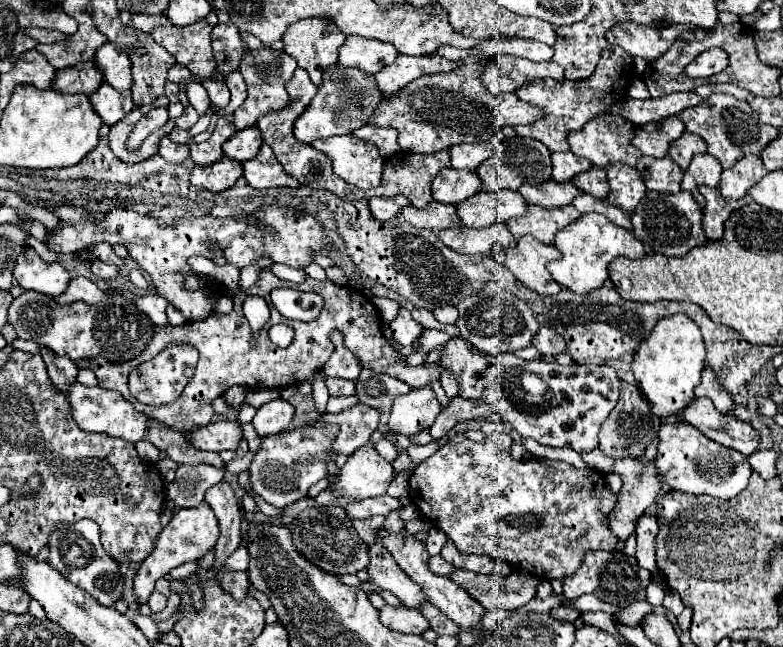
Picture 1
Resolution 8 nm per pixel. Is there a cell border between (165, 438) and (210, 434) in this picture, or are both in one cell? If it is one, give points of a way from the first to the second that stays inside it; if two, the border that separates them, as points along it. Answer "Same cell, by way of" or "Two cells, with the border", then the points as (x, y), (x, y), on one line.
Two cells, with the border (187, 434), (189, 441), (195, 447), (198, 447), (199, 449), (208, 452), (220, 453)

